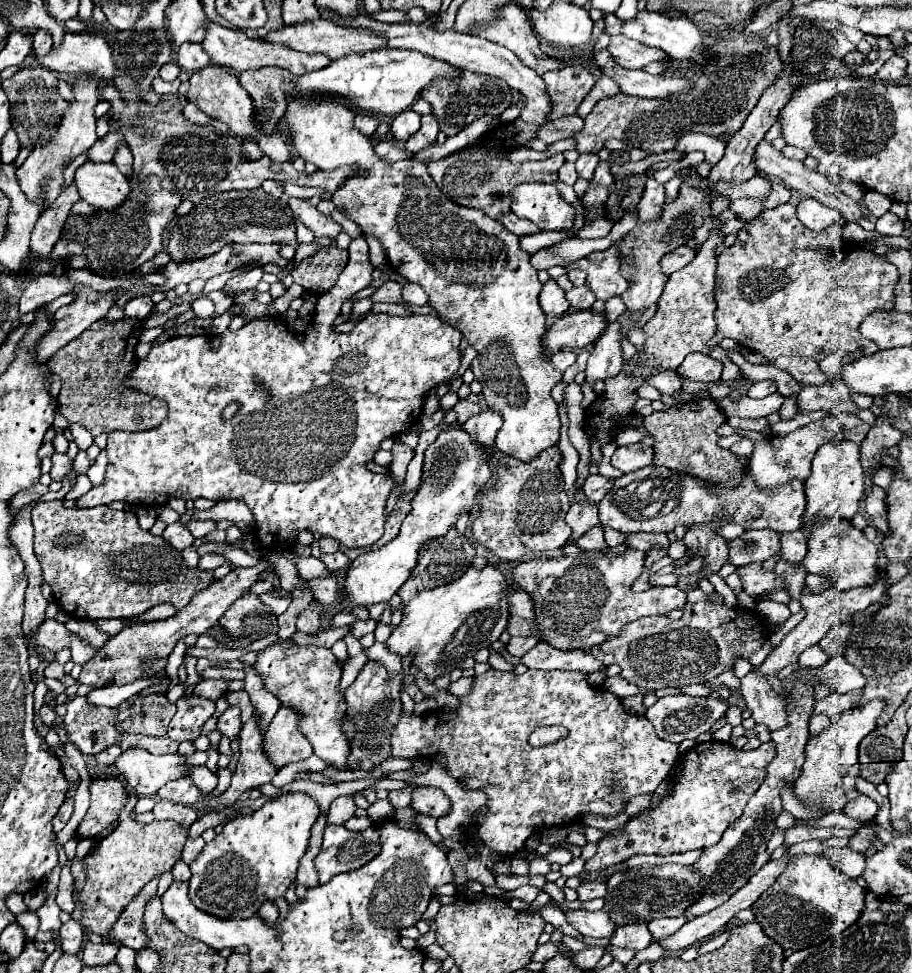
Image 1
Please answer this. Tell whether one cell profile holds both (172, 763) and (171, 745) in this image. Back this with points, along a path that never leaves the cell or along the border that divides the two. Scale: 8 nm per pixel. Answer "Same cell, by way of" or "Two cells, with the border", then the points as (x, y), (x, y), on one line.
Two cells, with the border (123, 751), (130, 750), (131, 748), (142, 748), (143, 750), (146, 750), (147, 752), (154, 754), (155, 756), (178, 753)

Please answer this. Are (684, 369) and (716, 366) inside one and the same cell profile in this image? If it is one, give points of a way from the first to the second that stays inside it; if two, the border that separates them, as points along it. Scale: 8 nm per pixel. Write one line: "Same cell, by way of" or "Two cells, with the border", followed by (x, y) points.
Same cell, by way of (700, 369)

